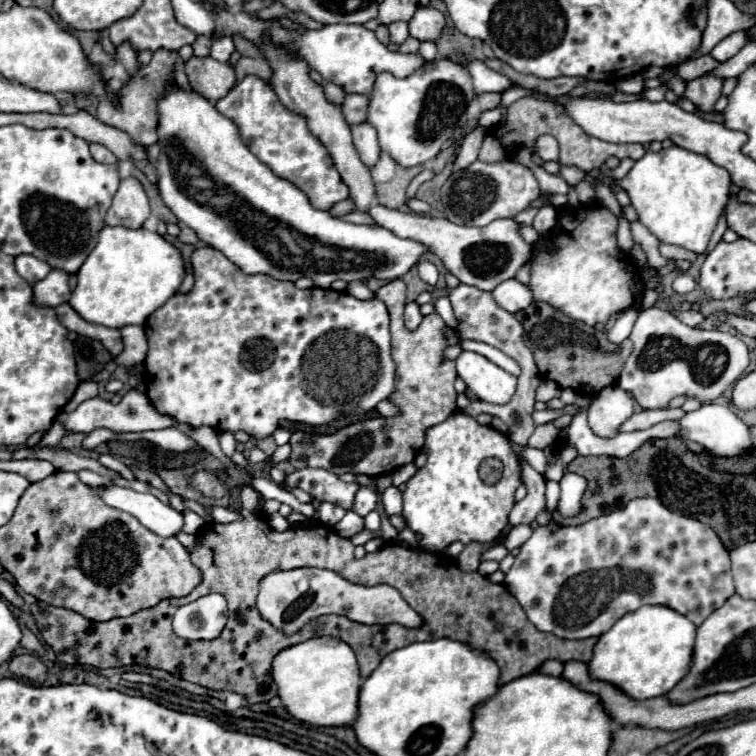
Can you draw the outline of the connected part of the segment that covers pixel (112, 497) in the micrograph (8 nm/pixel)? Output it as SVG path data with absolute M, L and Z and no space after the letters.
M113 482L99 486L97 494L107 502L107 506L133 514L143 526L159 536L175 536L183 528L183 516L153 494L139 494Z

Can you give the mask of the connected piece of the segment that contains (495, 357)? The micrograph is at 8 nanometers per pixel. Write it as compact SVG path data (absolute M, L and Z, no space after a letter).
M453 332L453 336L457 338L457 342L459 342L459 346L461 346L463 350L473 350L473 352L477 352L477 354L483 354L485 358L489 358L491 362L495 362L497 366L501 366L503 370L507 370L507 372L511 372L511 374L515 374L515 376L521 374L519 364L517 364L513 358L509 358L507 354L503 354L501 350L497 350L497 348L493 348L493 346L489 346L489 344L483 344L483 342L461 340L457 332Z

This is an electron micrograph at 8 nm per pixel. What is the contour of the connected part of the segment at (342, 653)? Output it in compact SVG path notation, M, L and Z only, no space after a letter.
M331 636L311 638L307 642L301 642L297 646L283 650L273 660L273 680L279 686L279 698L283 706L291 716L295 716L301 722L307 722L313 726L349 726L357 718L361 674L359 674L355 652L339 638L331 638Z

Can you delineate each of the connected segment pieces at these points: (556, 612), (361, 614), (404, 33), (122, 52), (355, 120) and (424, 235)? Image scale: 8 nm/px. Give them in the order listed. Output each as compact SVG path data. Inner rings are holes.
M637 498L637 500L631 500L625 508L609 512L609 514L603 514L603 516L593 518L593 520L587 520L585 524L579 524L579 526L559 526L557 530L549 530L547 526L537 526L533 530L533 536L521 546L521 552L515 556L515 564L505 574L505 586L517 598L517 602L523 606L527 618L541 632L551 632L551 634L555 634L559 638L567 638L567 640L583 640L583 638L591 638L591 636L601 636L621 616L625 616L627 612L633 612L633 610L637 610L637 608L641 608L645 604L669 606L669 608L677 610L679 614L687 616L695 626L699 626L711 612L715 612L719 606L723 606L723 602L729 596L733 596L733 592L735 592L735 584L733 584L733 576L731 576L729 552L719 542L719 536L709 526L703 526L703 522L699 522L695 518L689 518L689 516L683 516L683 514L675 514L673 510L665 508L657 498Z
M295 568L267 574L259 582L257 608L263 620L271 622L287 636L299 632L307 622L323 614L341 614L359 624L401 624L407 628L417 628L423 624L421 616L409 608L397 588L389 584L359 586L341 578L337 572L321 568Z
M391 22L391 24L389 24L389 34L391 34L391 42L403 44L405 38L409 36L407 22Z
M125 42L125 44L121 44L121 46L117 46L117 56L115 56L125 68L127 68L127 72L129 74L133 74L139 66L137 66L137 52Z
M347 94L345 104L343 104L345 120L349 124L361 124L367 118L367 106L369 106L369 96Z
M373 204L367 214L373 218L375 224L391 230L393 234L417 240L431 248L431 252L443 260L447 272L457 276L463 284L475 286L479 290L493 290L497 284L513 278L533 252L533 246L529 246L519 236L515 220L495 220L483 228L471 228L453 224L447 218L423 216L409 210L391 210L379 204Z

